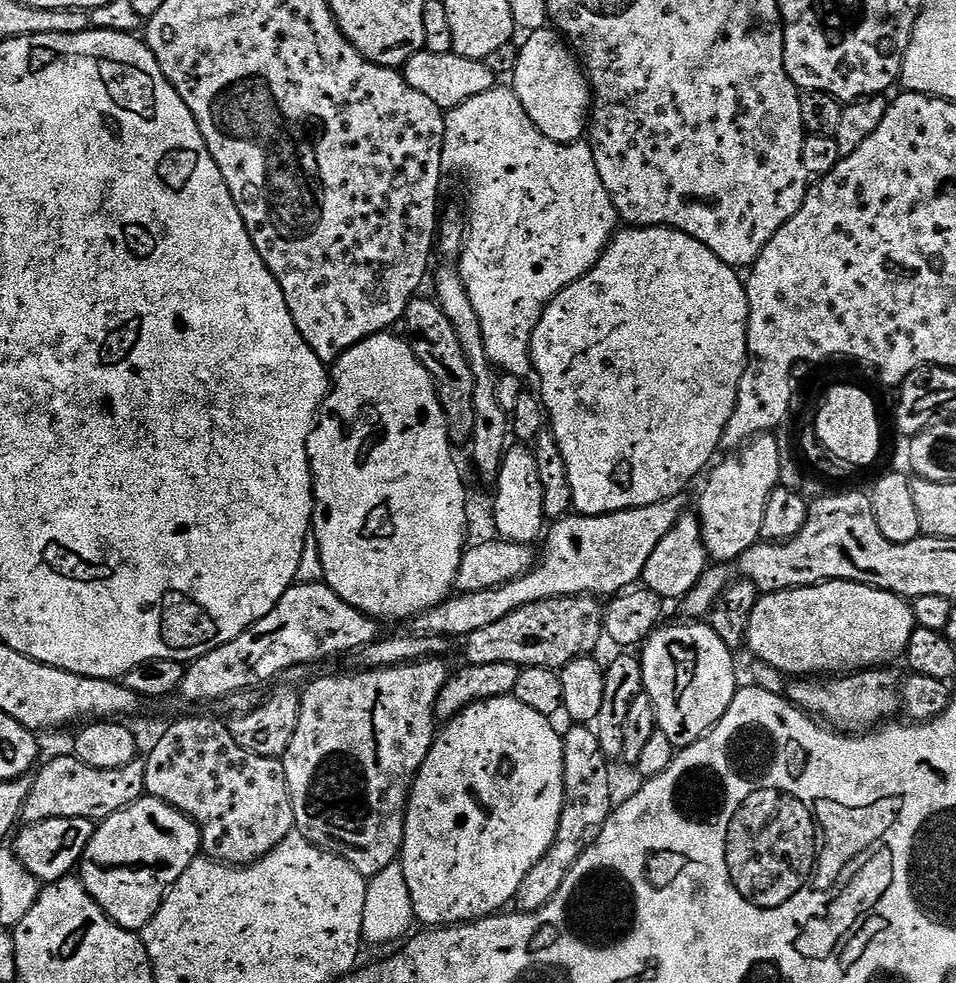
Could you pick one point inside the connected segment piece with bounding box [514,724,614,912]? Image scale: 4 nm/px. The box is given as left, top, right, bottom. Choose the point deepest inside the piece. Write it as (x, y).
(587, 806)

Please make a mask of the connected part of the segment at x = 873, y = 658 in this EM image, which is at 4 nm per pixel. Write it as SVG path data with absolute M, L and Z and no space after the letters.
M829 580L823 584L813 584L810 588L788 588L784 592L770 592L761 595L757 600L754 610L750 614L750 626L748 627L747 651L753 652L756 660L766 662L771 668L783 672L788 678L812 678L817 674L847 674L857 670L867 670L877 666L888 666L895 656L903 657L908 650L910 634L918 627L911 603L903 596L895 596L893 592L887 592L881 588L871 588L868 584L851 584L848 580Z

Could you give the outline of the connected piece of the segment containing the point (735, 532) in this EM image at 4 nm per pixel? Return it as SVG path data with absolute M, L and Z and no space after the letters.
M772 434L756 436L741 448L729 451L725 455L728 457L707 473L708 481L700 492L698 519L702 530L702 542L709 557L717 565L731 565L731 560L732 563L739 561L740 556L746 554L746 550L761 543L766 502L770 502L770 494L774 489L781 487L781 441L775 440L776 438Z

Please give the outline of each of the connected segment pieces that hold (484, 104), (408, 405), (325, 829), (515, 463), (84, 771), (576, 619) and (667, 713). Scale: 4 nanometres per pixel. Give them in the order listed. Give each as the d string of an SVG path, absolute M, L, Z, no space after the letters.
M497 86L486 90L486 94L478 94L478 98L470 98L466 102L462 102L462 106L447 109L444 117L442 166L449 177L451 175L461 176L465 186L468 187L466 235L464 246L460 249L458 257L458 271L466 286L466 294L470 294L470 306L474 306L474 314L478 314L478 322L482 322L482 338L486 342L488 362L493 369L499 370L501 373L521 378L531 377L534 372L532 335L546 306L562 289L585 276L600 261L600 256L608 249L608 243L618 231L616 207L606 186L602 186L602 178L598 178L598 166L594 166L592 147L586 142L559 144L546 138L546 134L542 134L542 130L538 130L538 126L534 126L534 122L530 122L530 114L526 114L526 110L522 110L522 102L518 102L518 94L515 90L511 86L504 86L504 88Z
M391 331L379 332L377 336L358 342L350 350L338 357L330 368L330 387L324 405L320 407L320 415L316 427L312 429L308 439L308 461L312 467L312 532L314 544L320 551L320 568L324 571L323 583L327 584L342 602L354 606L362 614L371 616L378 622L384 620L406 620L415 618L435 604L449 599L456 587L458 566L464 557L466 541L464 531L468 528L468 492L464 489L464 480L460 477L460 468L452 457L454 445L448 439L446 414L440 405L434 382L430 374L426 374L426 366L418 362L414 350L408 345L403 335L392 336Z
M429 658L393 668L355 670L356 672L348 672L345 676L324 676L321 680L314 681L308 689L303 689L298 714L298 730L294 730L294 738L290 738L290 746L282 757L286 770L286 782L290 786L290 802L296 819L295 831L305 836L311 844L326 848L346 862L350 862L350 866L354 866L354 870L358 870L358 874L366 878L371 878L374 874L382 874L386 866L397 863L400 852L404 849L404 814L408 810L408 795L412 793L416 772L422 766L432 741L436 738L438 731L436 702L442 686L446 686L450 675L450 668L447 668L444 662L440 658Z
M516 442L505 448L494 491L492 520L496 523L495 535L502 540L535 545L536 539L545 535L546 517L542 510L542 478L538 474L538 458L527 443Z
M68 754L68 756L54 757L44 769L42 768L35 773L32 789L24 803L22 820L25 825L46 822L50 818L86 818L99 822L110 814L118 814L118 810L130 806L135 800L145 795L146 766L144 760L140 758L118 770L98 770L94 766L86 766L86 762L79 760L75 754Z
M552 596L549 600L530 602L483 630L463 637L465 661L474 666L490 662L510 662L517 668L546 666L557 670L580 656L592 656L604 636L604 608L597 597Z
M684 622L688 624L672 624L661 626L644 641L642 651L644 656L639 657L640 669L644 675L643 691L648 693L649 698L654 702L654 710L656 711L656 727L662 733L666 734L666 738L670 738L670 742L674 742L674 746L679 750L689 748L694 742L698 742L709 730L718 723L726 714L726 710L730 706L730 702L736 696L738 691L738 683L736 684L736 664L732 661L734 656L733 649L726 646L726 642L722 642L722 638L718 638L718 634L714 634L714 630L706 622Z

